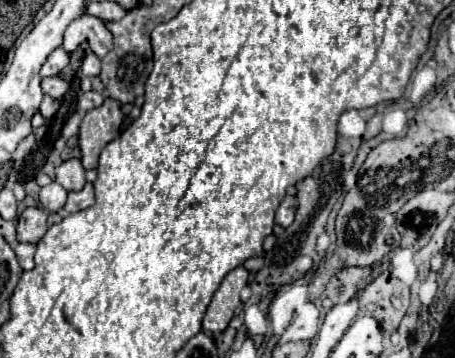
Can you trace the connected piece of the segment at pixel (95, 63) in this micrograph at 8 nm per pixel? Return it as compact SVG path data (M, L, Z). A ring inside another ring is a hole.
M89 52L81 64L81 70L85 76L97 76L101 70L101 60L93 52Z

